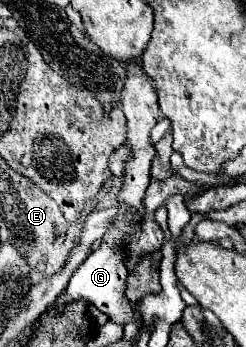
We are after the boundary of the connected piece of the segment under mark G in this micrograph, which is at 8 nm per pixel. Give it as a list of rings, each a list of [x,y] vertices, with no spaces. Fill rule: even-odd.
[[[134,215],[130,219],[120,221],[118,225],[110,227],[106,231],[106,235],[102,237],[102,245],[98,251],[90,253],[86,257],[86,261],[78,267],[78,271],[74,271],[74,275],[70,277],[70,283],[66,287],[66,291],[62,291],[62,295],[58,295],[56,303],[52,305],[54,311],[62,311],[62,307],[66,307],[66,303],[74,303],[74,301],[84,301],[86,305],[94,305],[98,307],[102,313],[108,315],[110,321],[118,323],[118,325],[126,325],[128,321],[134,321],[136,317],[136,303],[132,303],[126,297],[126,269],[124,269],[124,259],[126,259],[126,251],[124,251],[124,241],[126,237],[132,233],[132,225],[136,221],[140,221],[140,215]]]

